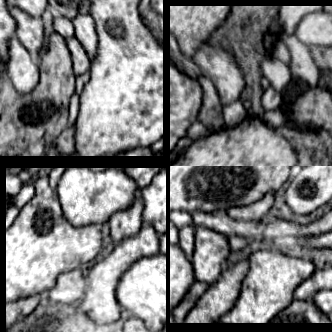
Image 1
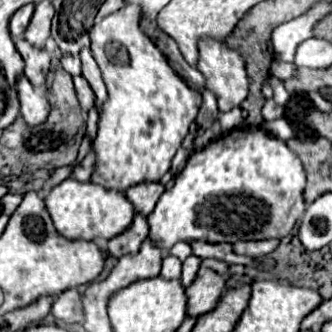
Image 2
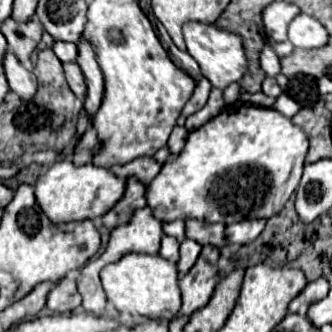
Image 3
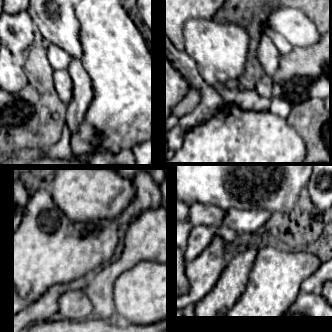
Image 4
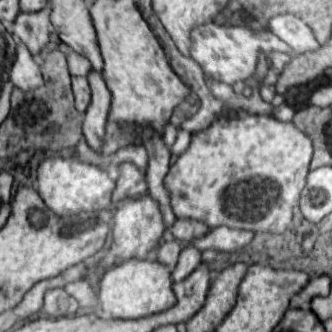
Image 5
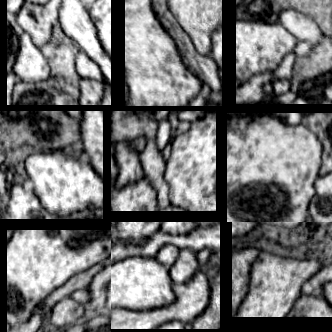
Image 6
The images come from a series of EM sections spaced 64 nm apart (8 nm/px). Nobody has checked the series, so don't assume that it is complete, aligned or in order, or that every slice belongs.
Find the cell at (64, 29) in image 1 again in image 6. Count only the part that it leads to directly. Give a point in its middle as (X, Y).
(87, 68)

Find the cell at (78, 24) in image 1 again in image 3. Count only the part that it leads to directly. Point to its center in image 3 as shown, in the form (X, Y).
(89, 65)

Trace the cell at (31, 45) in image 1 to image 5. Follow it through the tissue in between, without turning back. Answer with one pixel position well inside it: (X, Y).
(33, 28)

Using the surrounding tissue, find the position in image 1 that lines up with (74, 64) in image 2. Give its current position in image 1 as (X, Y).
(68, 32)

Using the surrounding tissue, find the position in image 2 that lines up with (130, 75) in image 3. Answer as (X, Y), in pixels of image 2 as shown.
(134, 94)

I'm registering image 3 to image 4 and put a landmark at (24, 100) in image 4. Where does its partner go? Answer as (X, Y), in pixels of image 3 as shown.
(37, 101)

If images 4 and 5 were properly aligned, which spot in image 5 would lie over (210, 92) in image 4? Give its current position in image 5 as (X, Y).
(213, 96)

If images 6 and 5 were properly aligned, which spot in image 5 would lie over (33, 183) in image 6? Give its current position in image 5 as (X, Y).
(39, 185)

